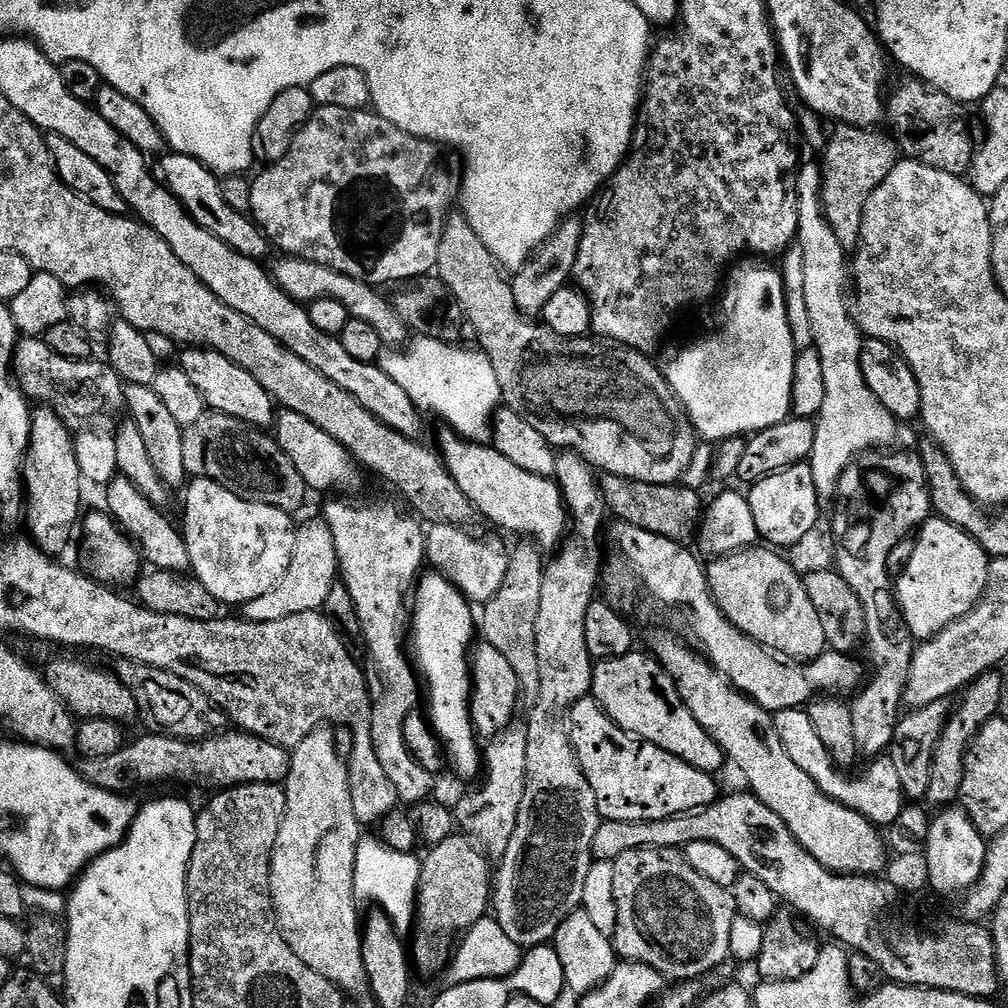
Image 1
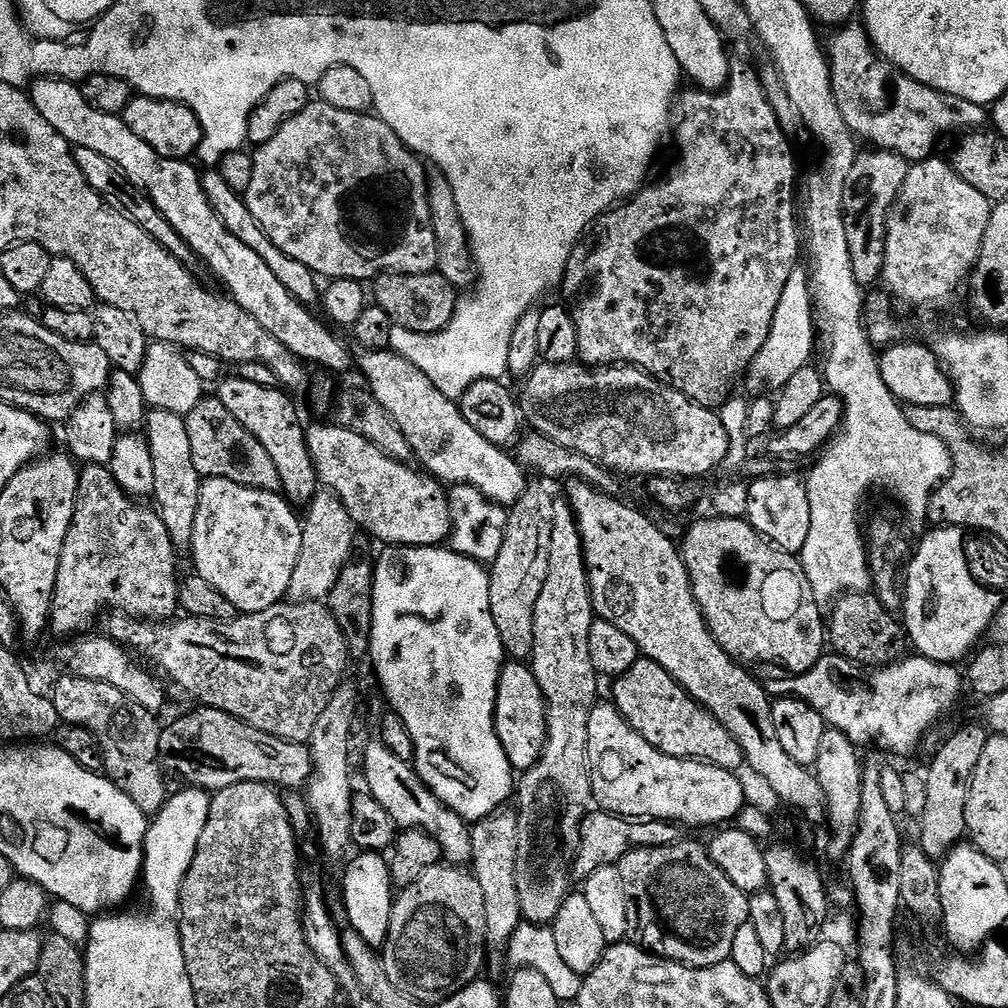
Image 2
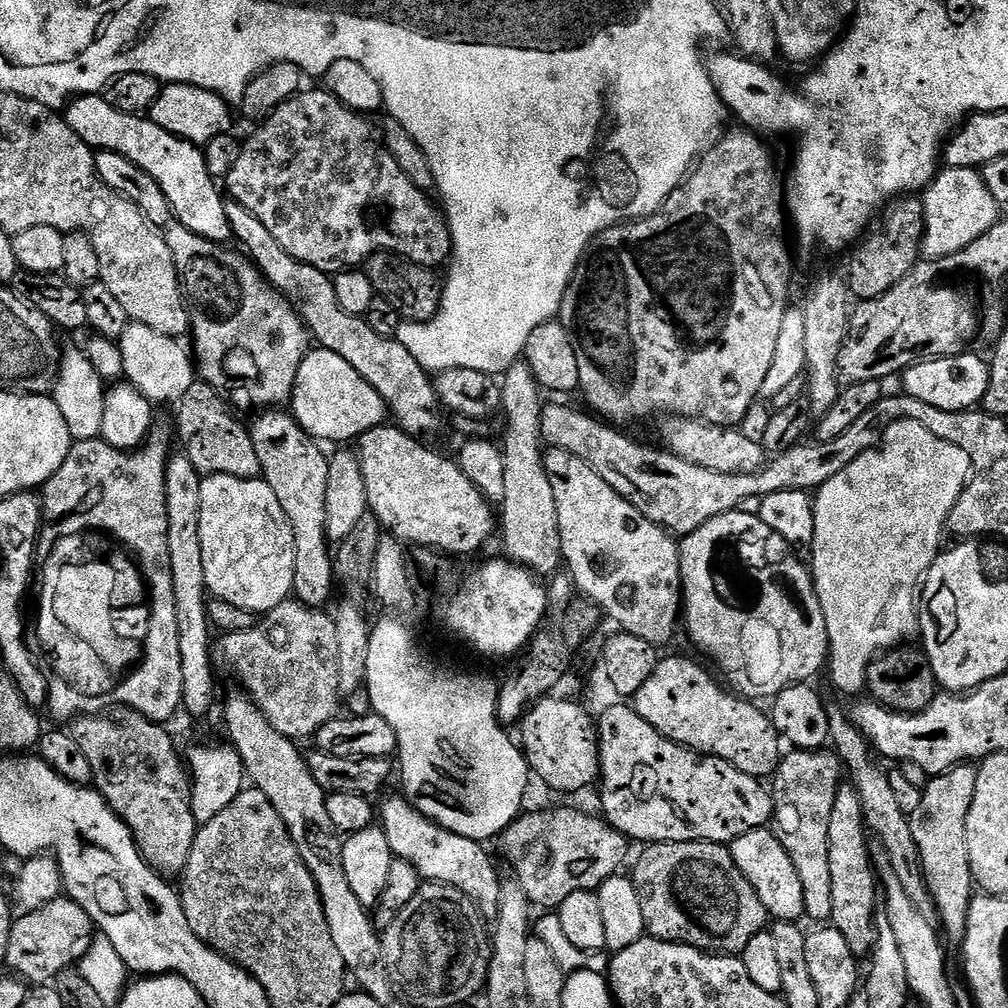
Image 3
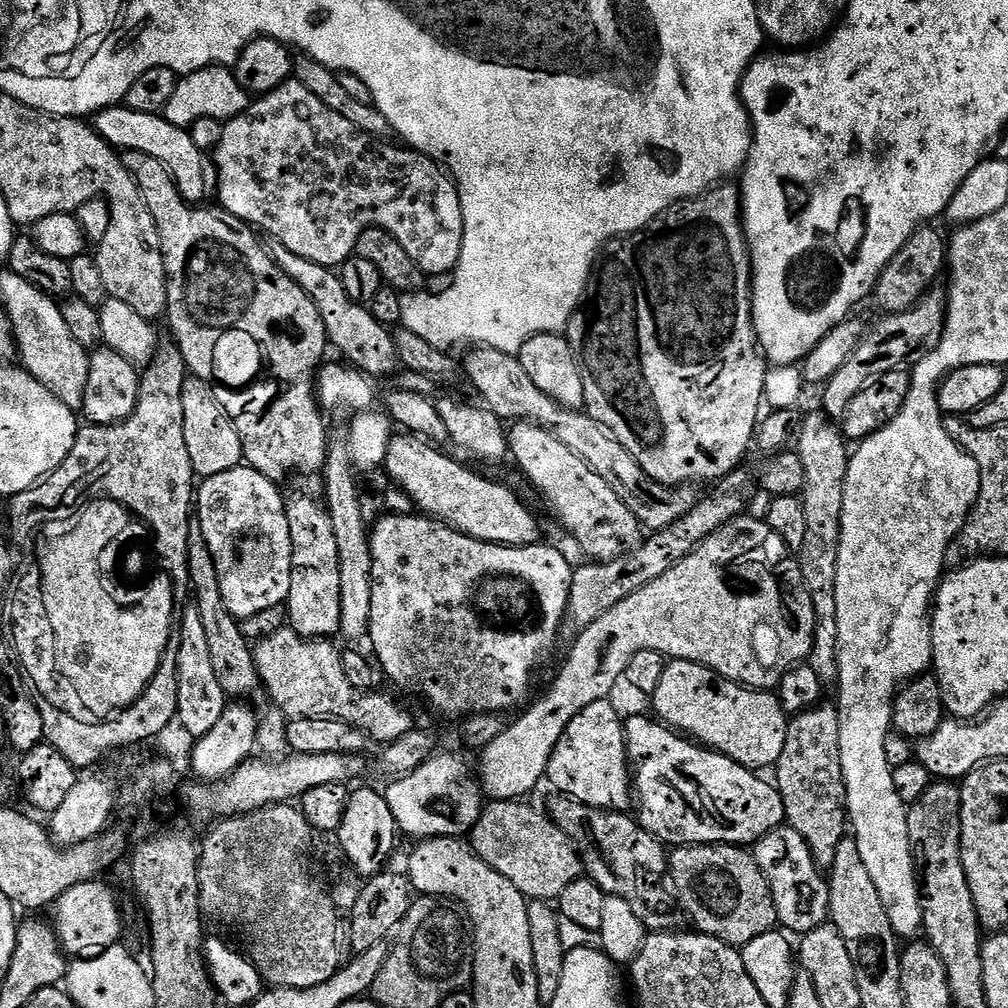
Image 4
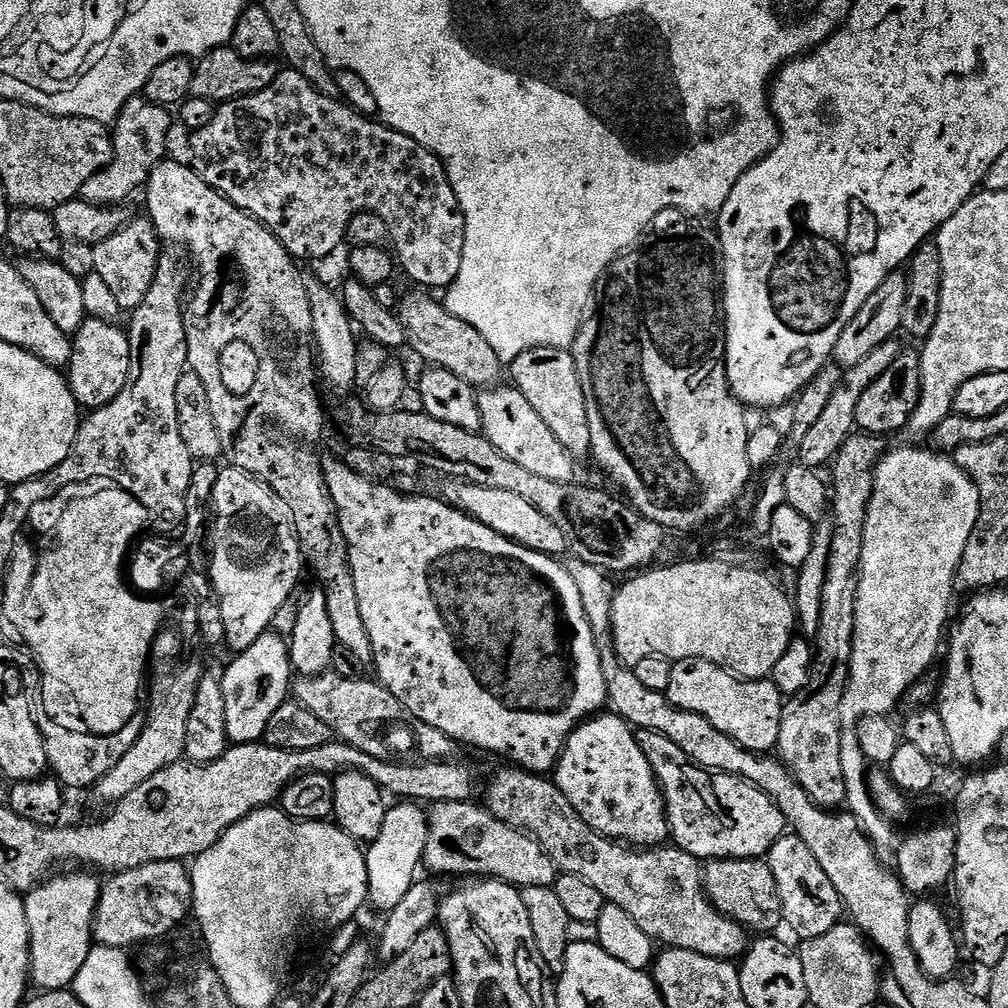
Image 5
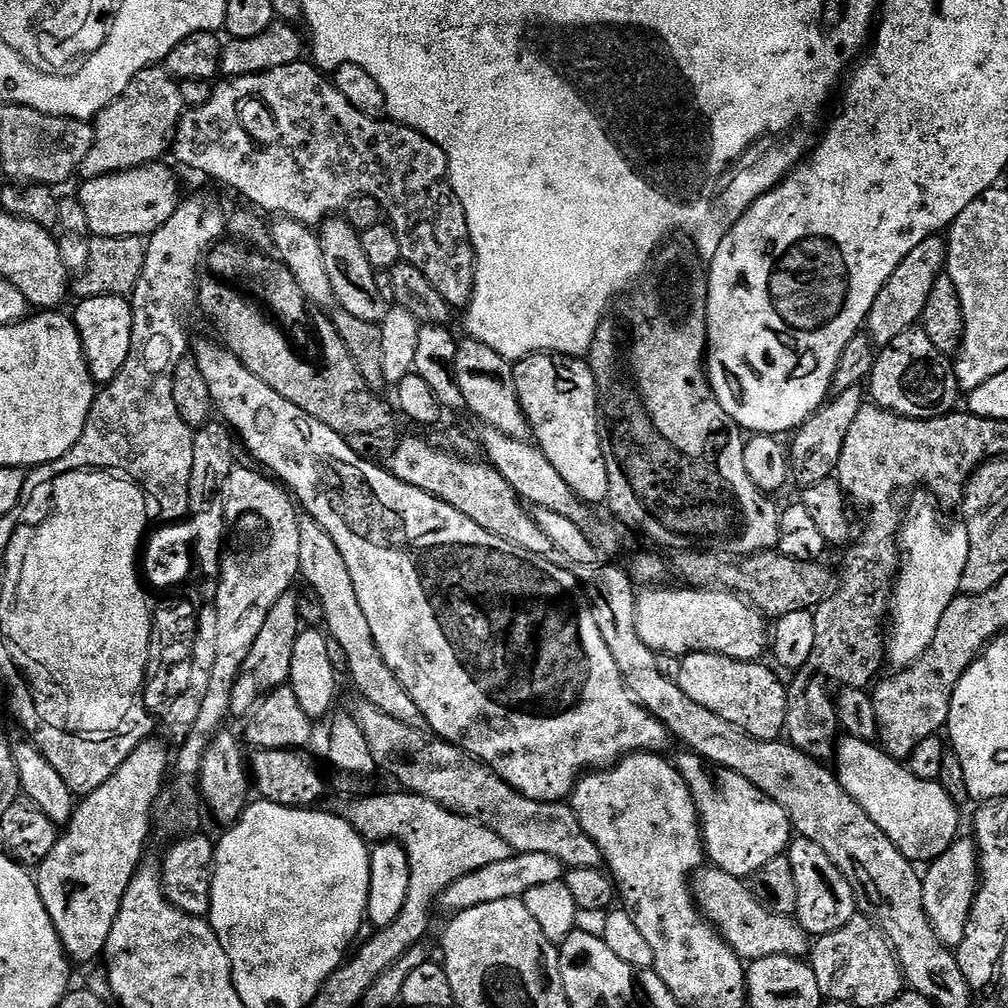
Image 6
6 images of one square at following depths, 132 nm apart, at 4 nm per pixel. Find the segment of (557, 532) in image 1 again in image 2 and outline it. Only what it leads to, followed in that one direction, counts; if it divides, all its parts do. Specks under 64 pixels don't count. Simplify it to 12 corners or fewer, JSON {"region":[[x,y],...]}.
{"region":[[364,350],[358,368],[427,475],[511,506],[526,472],[422,370]]}

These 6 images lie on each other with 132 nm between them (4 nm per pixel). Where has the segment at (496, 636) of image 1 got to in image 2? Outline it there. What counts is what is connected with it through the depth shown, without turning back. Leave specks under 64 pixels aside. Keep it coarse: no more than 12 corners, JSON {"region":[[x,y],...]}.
{"region":[[536,478],[508,508],[491,564],[490,614],[505,653],[534,646],[557,493]]}

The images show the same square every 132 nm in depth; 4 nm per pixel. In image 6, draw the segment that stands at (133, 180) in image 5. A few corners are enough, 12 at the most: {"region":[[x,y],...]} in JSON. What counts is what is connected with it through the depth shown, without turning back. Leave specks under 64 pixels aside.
{"region":[[142,70],[94,118],[79,179],[157,163],[185,111],[179,80]]}

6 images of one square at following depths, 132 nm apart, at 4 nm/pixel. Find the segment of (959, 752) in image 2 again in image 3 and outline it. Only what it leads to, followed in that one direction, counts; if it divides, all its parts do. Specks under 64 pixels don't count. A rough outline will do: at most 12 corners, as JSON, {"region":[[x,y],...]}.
{"region":[[976,768],[933,775],[910,813],[949,942],[974,895],[966,814]]}

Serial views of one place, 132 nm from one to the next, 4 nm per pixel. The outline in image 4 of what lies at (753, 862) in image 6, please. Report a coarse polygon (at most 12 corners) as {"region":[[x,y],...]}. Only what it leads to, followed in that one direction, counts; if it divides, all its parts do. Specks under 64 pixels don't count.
{"region":[[644,716],[624,720],[643,828],[752,846],[785,823],[759,780]]}

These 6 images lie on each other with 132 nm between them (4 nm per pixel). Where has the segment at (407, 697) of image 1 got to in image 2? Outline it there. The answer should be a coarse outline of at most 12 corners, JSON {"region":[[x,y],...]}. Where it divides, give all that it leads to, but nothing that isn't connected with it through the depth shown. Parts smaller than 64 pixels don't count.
{"region":[[379,738],[364,748],[366,790],[394,818],[472,862],[469,821]]}

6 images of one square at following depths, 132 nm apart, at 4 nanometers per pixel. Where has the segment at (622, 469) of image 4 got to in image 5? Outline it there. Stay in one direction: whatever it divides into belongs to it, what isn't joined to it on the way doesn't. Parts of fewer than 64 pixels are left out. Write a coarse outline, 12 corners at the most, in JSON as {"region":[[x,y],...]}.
{"region":[[435,295],[398,304],[407,347],[474,390],[502,362],[490,342]]}

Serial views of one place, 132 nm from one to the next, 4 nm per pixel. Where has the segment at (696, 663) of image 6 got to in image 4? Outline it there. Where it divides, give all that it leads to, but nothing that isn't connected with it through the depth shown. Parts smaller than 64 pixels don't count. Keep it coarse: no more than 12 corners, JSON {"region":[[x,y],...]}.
{"region":[[689,660],[650,693],[667,727],[771,769],[790,716],[775,691]]}

